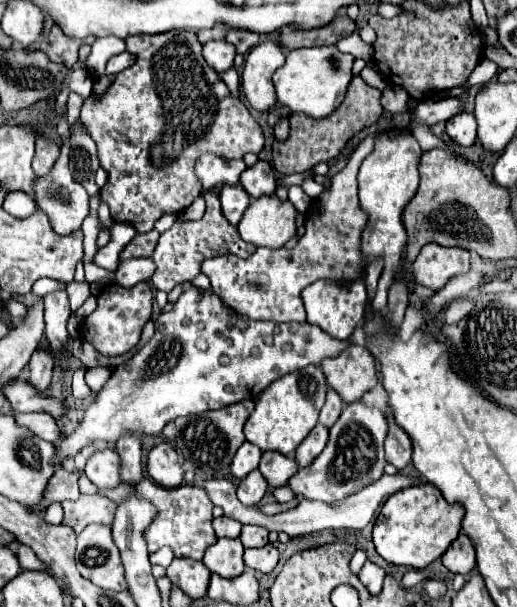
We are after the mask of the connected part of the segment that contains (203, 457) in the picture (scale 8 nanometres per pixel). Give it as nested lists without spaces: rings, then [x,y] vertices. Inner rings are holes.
[[[241,400],[221,410],[177,418],[175,420],[177,452],[197,470],[221,470],[223,466],[229,466],[237,448],[245,442],[243,424],[253,412],[253,408],[255,408],[253,400]]]

